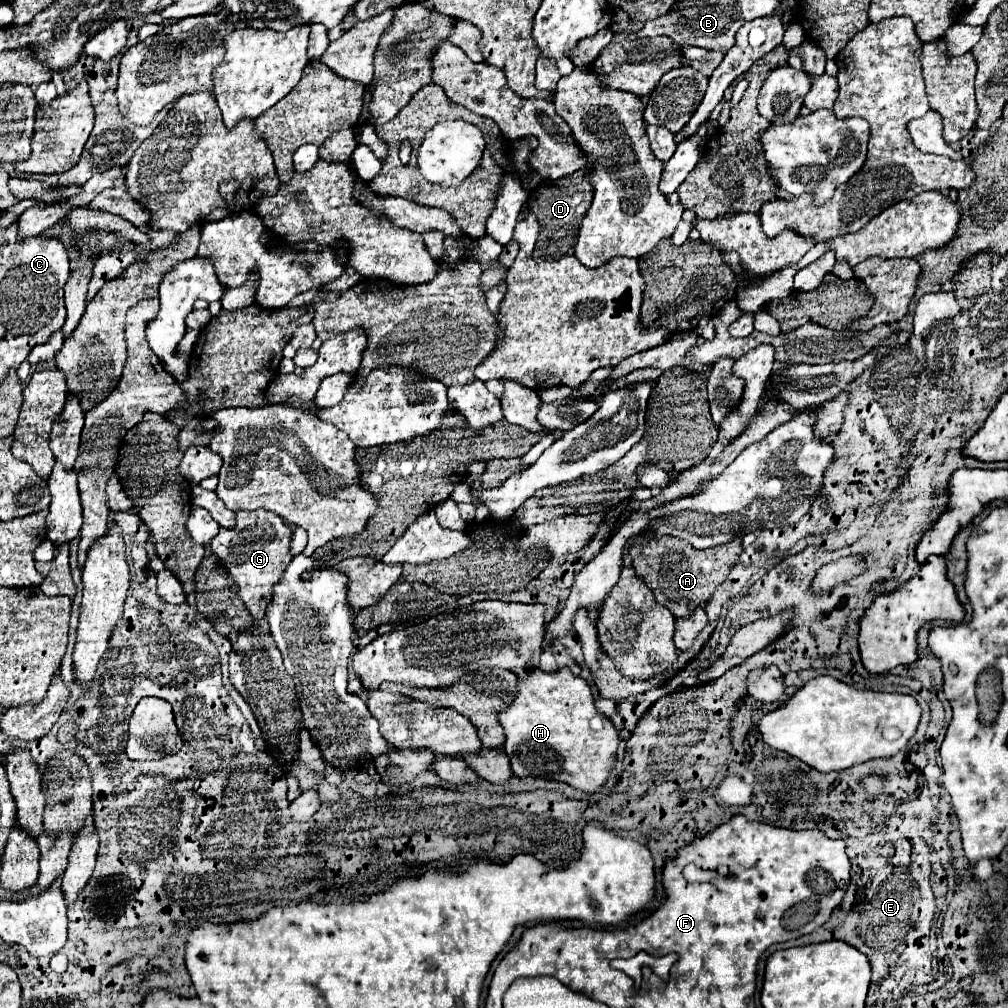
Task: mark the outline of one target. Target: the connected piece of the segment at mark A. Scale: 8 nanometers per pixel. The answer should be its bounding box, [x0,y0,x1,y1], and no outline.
[630,537,742,617]

